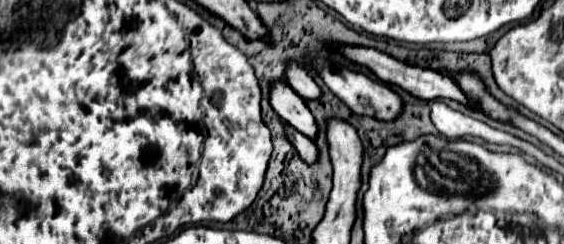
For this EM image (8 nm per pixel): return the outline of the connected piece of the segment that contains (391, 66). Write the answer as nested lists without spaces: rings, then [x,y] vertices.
[[[339,47],[339,49],[341,49],[341,53],[343,53],[345,57],[349,57],[351,61],[369,67],[381,81],[393,83],[393,85],[405,89],[407,93],[411,93],[411,95],[415,95],[415,97],[419,97],[419,99],[427,99],[427,101],[429,101],[429,99],[455,99],[455,101],[463,103],[465,107],[475,109],[475,107],[463,97],[463,93],[459,91],[459,87],[457,87],[449,77],[443,77],[443,75],[437,73],[437,71],[421,69],[421,67],[413,67],[413,65],[401,63],[401,61],[393,59],[391,55],[381,53],[381,51],[377,51],[377,49],[367,49],[367,47]]]

